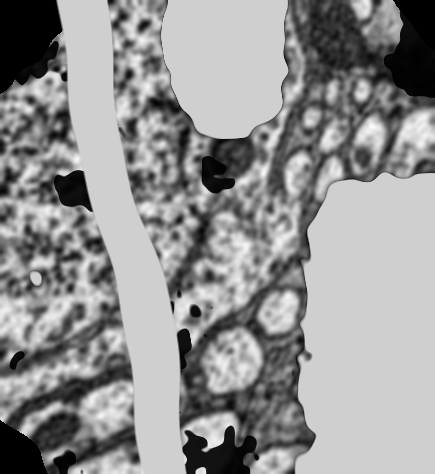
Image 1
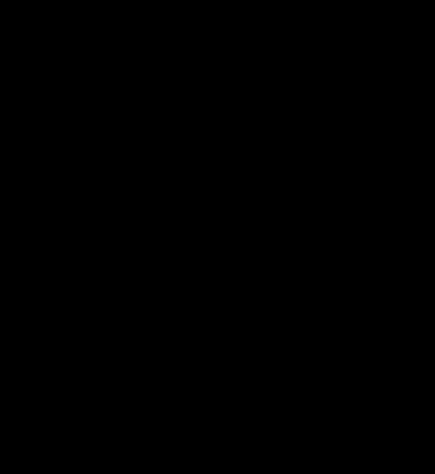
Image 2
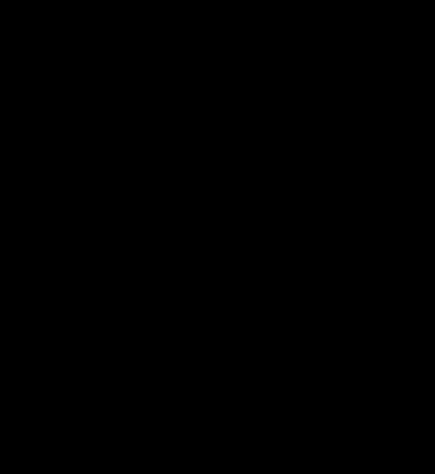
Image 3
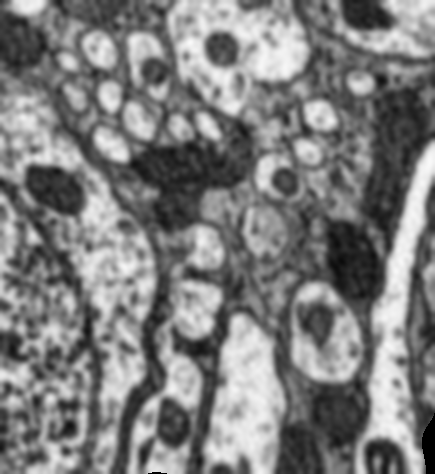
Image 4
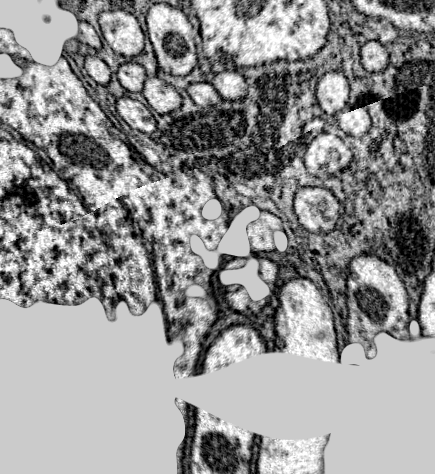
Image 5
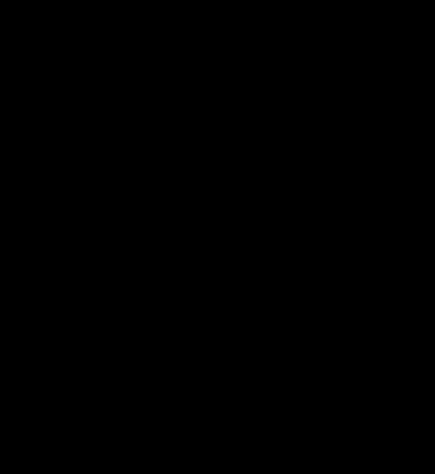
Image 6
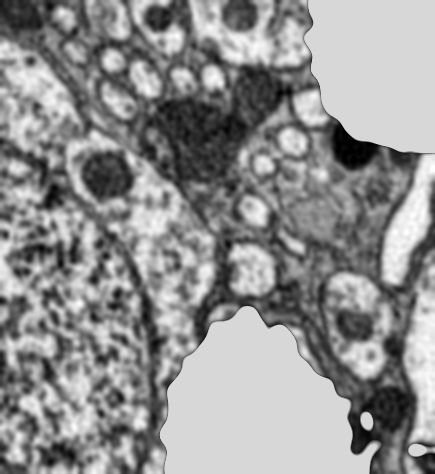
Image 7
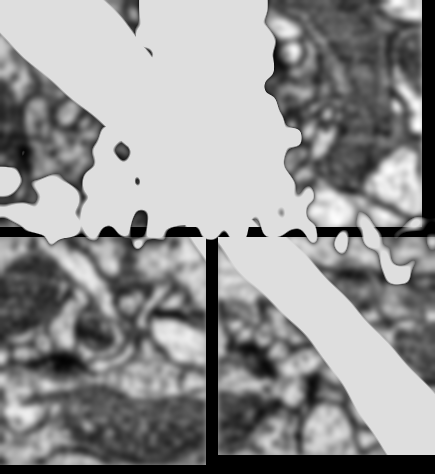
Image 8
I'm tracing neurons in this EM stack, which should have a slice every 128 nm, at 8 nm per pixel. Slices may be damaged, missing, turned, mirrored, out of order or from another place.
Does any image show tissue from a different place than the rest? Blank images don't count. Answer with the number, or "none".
8

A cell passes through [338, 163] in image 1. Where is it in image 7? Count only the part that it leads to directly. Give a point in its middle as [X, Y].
[148, 85]

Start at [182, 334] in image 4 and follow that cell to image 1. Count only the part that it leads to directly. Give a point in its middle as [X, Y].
[232, 361]

